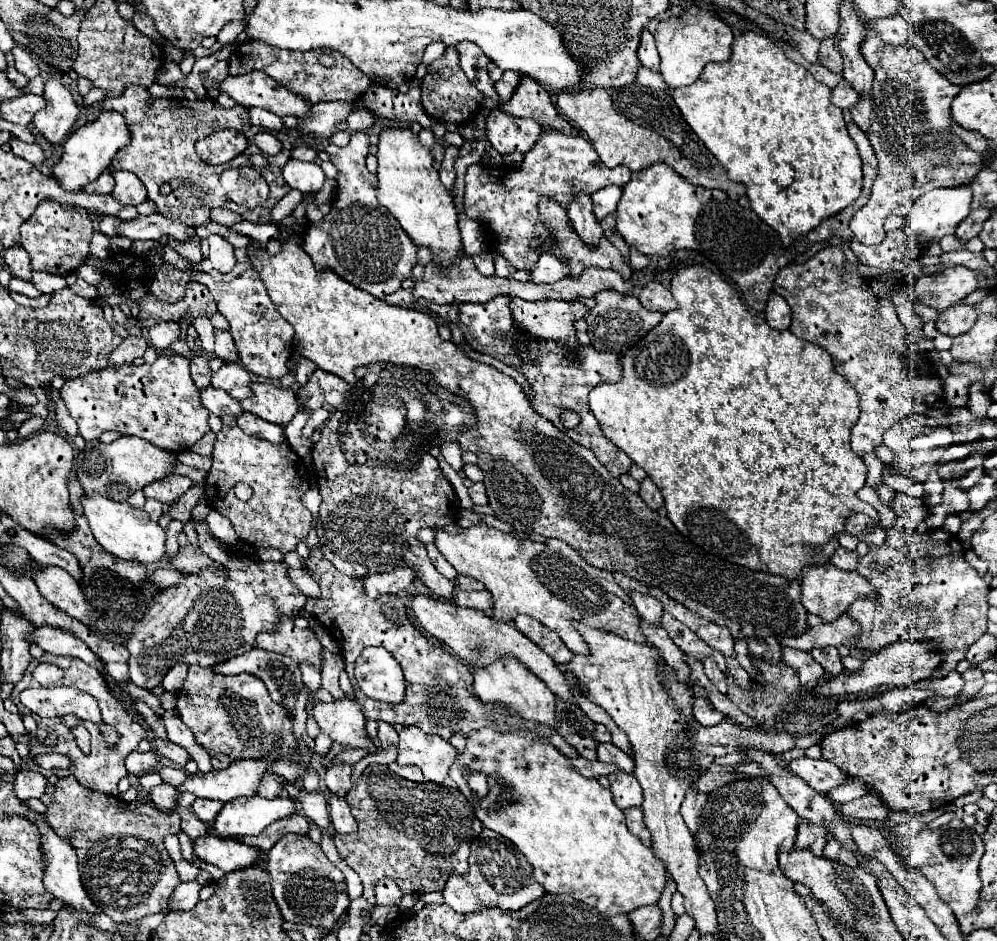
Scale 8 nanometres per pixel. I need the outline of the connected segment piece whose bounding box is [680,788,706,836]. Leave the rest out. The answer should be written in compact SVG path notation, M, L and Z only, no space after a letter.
M692 788L686 792L686 798L682 802L682 818L684 822L688 824L690 832L696 836L698 834L698 826L702 824L702 816L700 816L700 810L702 806L706 804L706 794L698 794L698 792L692 792Z

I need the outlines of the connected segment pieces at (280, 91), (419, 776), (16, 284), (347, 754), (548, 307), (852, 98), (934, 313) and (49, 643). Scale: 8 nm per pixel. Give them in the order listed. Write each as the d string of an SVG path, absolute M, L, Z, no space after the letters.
M248 72L242 76L228 74L218 82L218 92L226 92L240 106L258 106L274 112L276 116L306 116L310 106L302 96L292 94L278 82L274 82L266 72Z
M396 762L390 764L388 768L392 768L396 774L400 774L402 778L408 778L408 780L414 780L414 782L424 782L424 774L418 766L398 766Z
M12 278L10 284L8 284L8 290L10 292L18 292L18 294L24 294L28 298L38 298L42 292L36 290L30 282L24 282L24 280L18 280L18 278Z
M344 750L344 752L340 752L336 758L334 758L334 762L346 762L346 764L354 764L354 762L358 762L358 760L362 760L366 756L366 752L362 752L362 750Z
M510 298L510 312L514 326L518 330L526 330L526 334L534 340L554 340L566 344L572 352L580 346L576 338L576 330L572 326L574 320L584 318L588 308L580 302L562 302L562 300L538 300L538 302L524 302L520 298Z
M842 80L838 84L838 88L832 90L832 102L842 110L852 110L858 104L858 98L860 96L850 88L850 84L846 80Z
M918 298L914 300L914 310L918 312L918 316L920 316L922 322L938 320L938 316L940 316L940 312L936 308L926 308L926 304L922 304L922 300L918 300Z
M50 626L36 628L30 640L50 654L76 656L86 664L102 670L102 660L98 660L98 656L94 656L94 652L90 652L90 648L82 640L78 640L78 636L72 636L72 632L66 632L64 628L50 628Z

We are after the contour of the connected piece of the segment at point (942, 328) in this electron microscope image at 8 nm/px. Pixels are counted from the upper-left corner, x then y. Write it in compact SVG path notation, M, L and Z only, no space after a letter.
M958 302L946 308L946 312L942 312L942 318L936 322L936 330L946 336L960 336L974 326L976 318L978 312L974 306Z

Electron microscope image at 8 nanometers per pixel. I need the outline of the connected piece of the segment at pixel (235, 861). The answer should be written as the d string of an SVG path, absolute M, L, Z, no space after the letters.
M204 834L204 836L198 836L194 838L194 852L200 860L208 862L208 864L214 864L218 866L222 872L232 872L232 870L240 870L240 868L246 868L246 866L254 866L254 864L264 864L266 868L266 862L264 862L264 854L258 852L256 848L252 846L246 846L234 838L220 838L216 834Z

